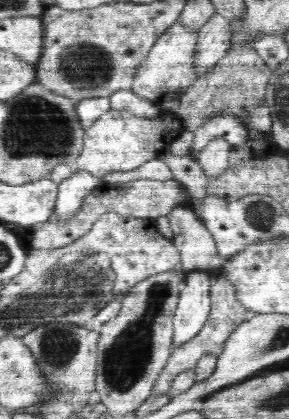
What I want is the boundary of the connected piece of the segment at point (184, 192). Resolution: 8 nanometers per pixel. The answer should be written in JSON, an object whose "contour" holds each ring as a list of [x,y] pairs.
{"contour":[[[174,178],[168,181],[141,179],[123,184],[102,181],[98,187],[92,190],[90,195],[84,198],[81,208],[75,216],[64,221],[48,220],[43,222],[40,229],[34,233],[32,247],[36,250],[48,250],[70,245],[70,243],[88,233],[94,222],[106,213],[112,212],[126,217],[155,220],[157,217],[166,216],[176,205],[189,205],[190,202],[188,190],[182,182]]]}

